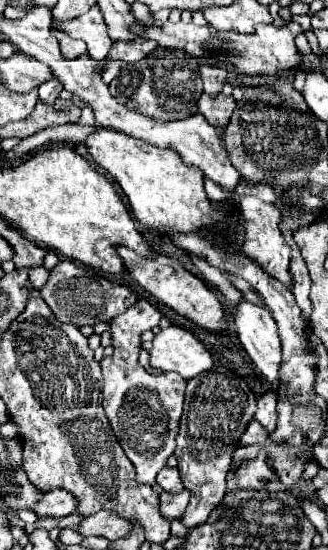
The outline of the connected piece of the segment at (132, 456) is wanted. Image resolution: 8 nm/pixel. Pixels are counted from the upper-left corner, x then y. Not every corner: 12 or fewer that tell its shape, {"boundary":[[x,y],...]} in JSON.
{"boundary":[[137,301],[109,323],[105,415],[137,481],[175,451],[187,381],[151,375],[139,335],[161,311]]}

